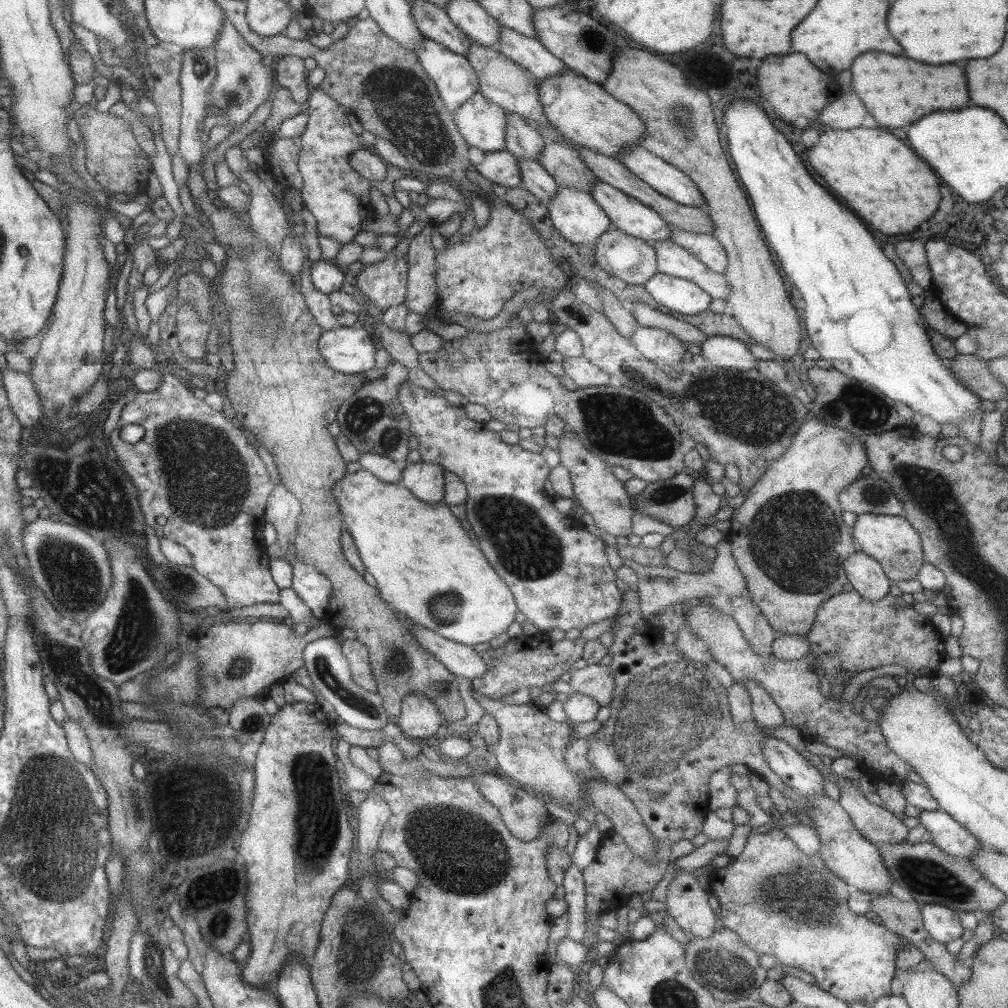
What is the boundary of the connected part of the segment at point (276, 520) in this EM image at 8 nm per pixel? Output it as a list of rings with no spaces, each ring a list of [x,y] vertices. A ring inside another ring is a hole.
[[[281,483],[272,487],[264,510],[264,520],[273,526],[277,539],[274,544],[266,547],[268,559],[283,559],[283,553],[291,551],[300,511],[300,502],[294,494]]]

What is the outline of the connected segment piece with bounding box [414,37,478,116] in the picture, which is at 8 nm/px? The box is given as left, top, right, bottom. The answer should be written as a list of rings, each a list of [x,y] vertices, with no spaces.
[[[425,37],[417,44],[414,54],[419,65],[423,68],[425,75],[427,75],[436,86],[439,98],[441,98],[441,102],[445,104],[449,116],[453,116],[453,112],[455,112],[465,100],[469,100],[469,98],[478,91],[476,73],[463,55],[449,52],[449,50],[445,50],[441,44],[437,44],[437,42],[433,42],[433,40],[429,40],[429,38]]]

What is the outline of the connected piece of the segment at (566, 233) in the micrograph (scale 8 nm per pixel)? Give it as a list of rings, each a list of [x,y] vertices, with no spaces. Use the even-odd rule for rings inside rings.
[[[558,186],[557,192],[547,201],[549,220],[553,228],[574,245],[593,245],[595,239],[611,227],[609,217],[598,207],[590,193],[584,190],[573,190],[567,186]]]

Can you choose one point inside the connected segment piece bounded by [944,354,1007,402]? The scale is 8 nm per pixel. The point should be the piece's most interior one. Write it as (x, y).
(972, 372)

